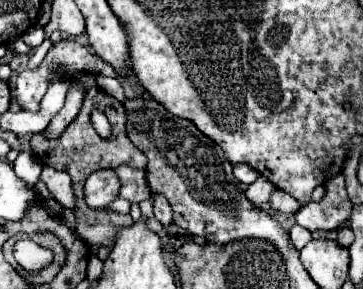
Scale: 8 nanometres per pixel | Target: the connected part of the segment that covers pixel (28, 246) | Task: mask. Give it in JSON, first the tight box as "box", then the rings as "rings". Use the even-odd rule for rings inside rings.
{"box":[16,240,48,270],"rings":[[[22,240],[16,244],[16,262],[24,270],[40,270],[48,264],[48,252],[30,240]]]}

